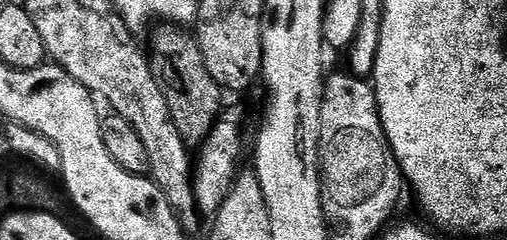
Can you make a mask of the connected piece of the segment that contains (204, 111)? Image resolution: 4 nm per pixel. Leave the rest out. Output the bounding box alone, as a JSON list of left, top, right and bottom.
[151,23,224,147]

